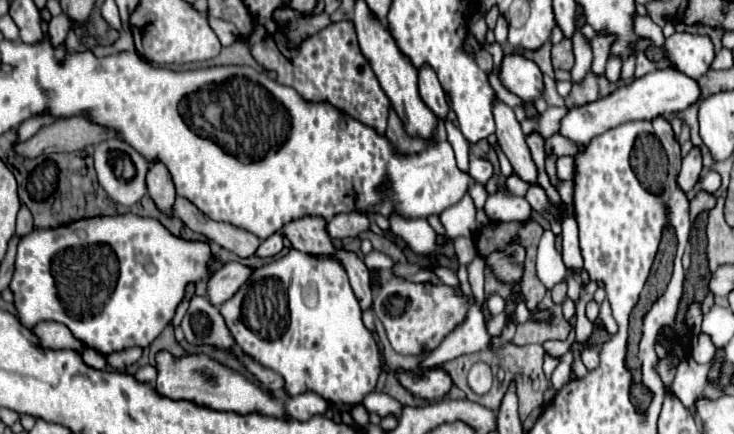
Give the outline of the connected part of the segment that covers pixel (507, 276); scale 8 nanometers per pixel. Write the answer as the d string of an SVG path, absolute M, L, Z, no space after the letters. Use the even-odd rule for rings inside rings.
M513 243L513 245L507 245L505 251L495 251L493 255L489 255L487 265L497 275L497 279L505 283L513 283L521 279L523 259L525 259L525 249Z

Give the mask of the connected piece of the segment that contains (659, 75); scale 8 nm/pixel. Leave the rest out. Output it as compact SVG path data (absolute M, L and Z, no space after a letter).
M657 69L653 73L647 73L641 79L635 79L633 83L619 87L615 93L611 93L605 99L599 99L595 103L583 105L583 107L573 107L569 109L569 113L563 117L560 123L559 133L567 139L571 139L573 143L579 145L587 145L595 135L601 135L603 131L617 127L621 123L627 121L635 121L635 119L653 119L659 115L671 115L671 113L679 113L691 105L695 105L701 97L701 89L697 85L695 79L687 77L685 73L677 71L677 69Z

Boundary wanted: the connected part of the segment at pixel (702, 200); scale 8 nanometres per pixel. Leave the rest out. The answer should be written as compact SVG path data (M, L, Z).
M699 191L699 193L695 195L695 199L691 201L691 221L695 221L695 217L697 217L701 211L713 209L715 203L717 203L715 195L709 195L709 193L705 193L705 191Z

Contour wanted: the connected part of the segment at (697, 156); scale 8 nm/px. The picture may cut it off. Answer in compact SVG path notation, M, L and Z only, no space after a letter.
M693 147L689 151L689 155L683 159L683 165L681 165L681 171L679 171L679 177L677 177L677 183L681 185L681 189L685 193L691 191L697 185L697 181L701 177L701 169L703 169L701 153L699 153L697 147Z

